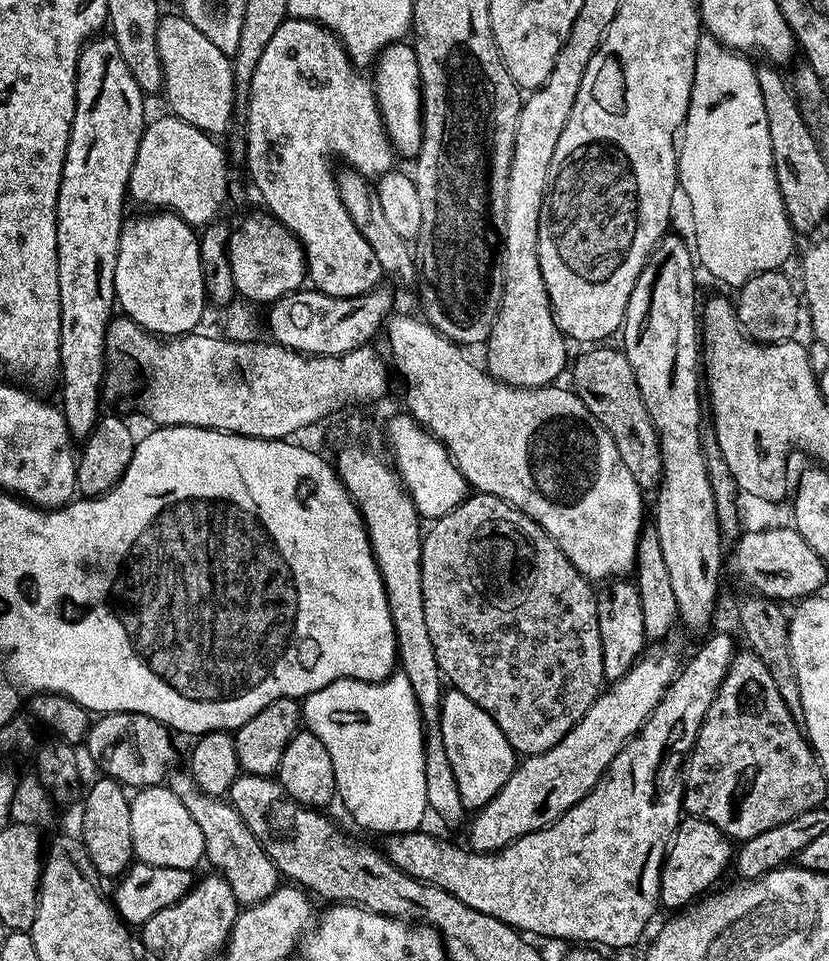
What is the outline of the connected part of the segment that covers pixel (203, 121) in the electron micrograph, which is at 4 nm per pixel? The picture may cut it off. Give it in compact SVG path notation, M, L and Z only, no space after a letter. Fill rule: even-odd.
M183 14L161 15L156 31L156 49L160 69L164 75L162 96L168 99L171 115L182 122L208 133L213 138L220 135L232 124L232 111L237 111L235 76L232 60L198 26L194 26Z

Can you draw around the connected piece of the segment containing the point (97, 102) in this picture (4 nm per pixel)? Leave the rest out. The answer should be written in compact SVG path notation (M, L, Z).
M110 38L104 40L93 39L85 43L78 58L76 67L76 109L72 119L72 133L68 139L68 149L66 158L62 166L62 182L58 190L58 206L56 207L56 237L58 238L58 294L60 295L60 321L62 330L60 331L60 366L58 377L60 376L60 400L62 411L66 418L66 426L70 430L73 441L82 442L87 436L93 435L98 428L98 421L101 419L100 396L102 400L102 385L106 380L106 341L108 338L108 325L114 316L114 309L117 307L116 291L114 290L114 274L116 273L116 263L118 262L118 242L120 241L120 229L124 226L126 213L124 213L124 195L127 197L130 192L130 181L132 178L132 168L136 165L136 155L140 139L144 137L146 119L144 120L144 100L145 93L140 91L138 82L134 82L134 74L126 66L124 59L120 57L118 46Z

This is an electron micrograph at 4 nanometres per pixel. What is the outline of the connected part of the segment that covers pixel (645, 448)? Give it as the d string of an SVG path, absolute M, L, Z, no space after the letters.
M594 346L592 350L586 351L580 355L576 362L573 361L570 376L572 372L572 384L576 394L581 398L585 406L594 414L596 421L602 425L608 433L610 433L614 444L621 455L622 462L626 465L633 475L634 480L638 482L641 491L650 492L659 487L659 483L663 477L663 468L661 466L660 437L653 425L652 416L649 414L648 408L645 406L644 399L641 396L641 390L636 382L636 376L633 374L632 368L629 366L628 357L625 353L616 347L604 348L608 346Z

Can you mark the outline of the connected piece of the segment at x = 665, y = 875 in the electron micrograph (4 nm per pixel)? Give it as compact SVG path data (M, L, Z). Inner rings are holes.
M701 816L681 819L676 835L672 837L668 854L664 857L664 869L660 872L660 904L663 907L676 908L672 910L680 910L703 897L727 868L729 871L734 860L732 846L733 841L719 826L703 820Z

